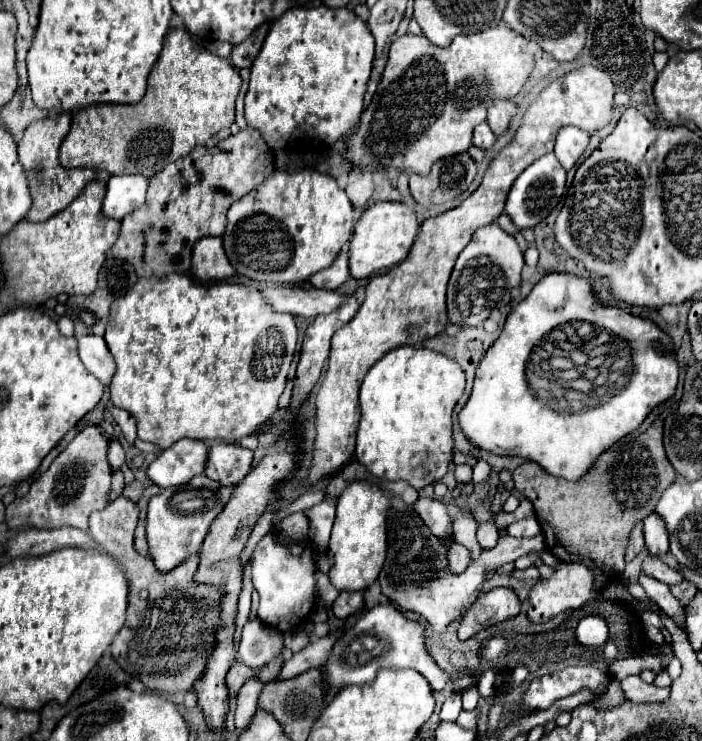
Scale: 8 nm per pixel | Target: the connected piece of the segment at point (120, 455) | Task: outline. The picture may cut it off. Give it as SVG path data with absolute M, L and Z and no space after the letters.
M113 441L109 447L109 463L113 469L119 469L125 463L125 451L119 441Z

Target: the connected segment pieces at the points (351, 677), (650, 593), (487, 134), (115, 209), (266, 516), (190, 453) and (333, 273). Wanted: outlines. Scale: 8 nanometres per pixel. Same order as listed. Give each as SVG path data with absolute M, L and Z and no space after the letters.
M377 605L373 609L363 611L359 615L359 621L347 631L343 631L343 635L337 639L323 671L329 687L341 691L343 687L349 685L373 683L377 671L383 667L391 667L391 669L411 667L419 671L435 691L441 691L449 681L449 675L443 673L425 651L421 625L403 617L403 613L397 611L393 605Z
M643 573L639 577L639 583L641 583L641 587L647 593L647 597L653 603L657 603L679 627L685 627L685 611L683 611L683 605L671 595L671 591L669 591L669 587L665 587L665 583L657 583L655 579L649 579Z
M479 123L479 125L473 129L473 145L475 145L475 147L486 150L487 147L492 147L495 141L496 136L493 135L493 131L489 129L487 123Z
M113 175L107 181L103 213L121 221L127 213L145 203L149 179L145 175Z
M264 513L253 528L251 536L242 553L241 564L243 570L249 562L256 544L261 540L261 538L271 531L271 521L274 521L275 515L276 513Z
M181 439L147 465L147 477L161 489L187 483L193 475L203 473L207 449L203 441Z
M347 247L337 255L337 259L333 261L333 265L329 265L327 269L321 269L319 273L315 273L309 281L313 287L317 289L337 289L339 285L343 285L347 279L351 277L349 273L349 251Z

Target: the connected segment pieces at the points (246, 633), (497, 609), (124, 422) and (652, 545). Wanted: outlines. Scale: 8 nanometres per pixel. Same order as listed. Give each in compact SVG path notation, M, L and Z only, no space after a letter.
M259 619L243 627L239 657L247 667L259 669L269 661L273 661L275 657L279 657L283 649L285 649L285 643L283 643L281 631L273 627L265 627L265 623L261 623Z
M509 587L491 589L483 593L463 615L459 625L459 639L467 641L477 631L517 615L519 609L521 609L521 601L513 589Z
M107 403L107 405L105 405L105 411L107 411L107 413L111 413L111 417L113 417L116 424L121 427L121 431L123 431L123 435L125 435L127 443L129 443L129 445L133 445L133 441L137 439L135 418L127 411L117 409L113 403Z
M649 515L643 519L643 535L645 535L645 547L651 555L663 557L669 551L669 539L665 531L665 523L661 523L659 515Z

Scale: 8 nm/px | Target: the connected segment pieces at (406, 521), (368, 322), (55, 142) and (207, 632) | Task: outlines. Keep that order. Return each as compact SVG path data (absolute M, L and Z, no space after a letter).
M391 495L391 509L387 513L387 541L387 561L379 573L383 595L401 609L419 613L429 623L437 639L441 639L449 623L461 617L463 611L481 595L489 571L495 573L503 563L515 561L531 551L545 549L543 535L531 539L501 535L497 545L493 549L481 551L477 561L471 561L463 573L451 573L447 567L447 545L429 531L415 509L407 505L399 495Z
M593 65L579 67L549 83L537 99L527 107L521 125L509 145L505 145L491 161L481 185L455 209L449 209L433 219L423 221L417 241L409 257L389 269L385 275L375 275L365 293L365 301L355 317L343 325L331 339L331 355L325 379L315 401L315 443L309 475L301 485L317 485L327 475L345 467L355 451L355 431L359 425L359 385L369 367L387 351L399 345L421 345L423 339L445 331L447 307L445 291L453 265L459 253L467 247L479 227L491 225L505 211L505 201L511 185L523 169L535 159L553 151L555 137L561 127L575 125L587 133L605 127L611 121L613 109L613 81L609 75Z
M59 113L55 117L47 117L43 121L35 121L25 129L23 139L19 141L19 161L27 171L29 189L33 195L33 207L27 213L29 221L47 221L55 213L63 211L69 203L73 203L79 193L85 189L89 181L95 179L93 169L65 169L59 165L59 145L69 133L71 113Z
M117 497L105 509L93 511L89 515L91 537L99 543L99 547L103 547L103 551L107 551L109 555L119 559L119 563L129 579L127 621L125 621L123 629L115 635L115 639L111 643L111 653L113 653L115 661L121 665L121 669L127 675L137 677L147 689L159 691L165 695L173 695L179 691L185 693L185 691L191 691L195 687L195 683L203 677L207 659L217 645L217 629L219 629L219 621L221 621L219 611L221 611L223 593L213 585L193 581L195 571L197 571L197 563L199 563L199 555L187 557L181 565L177 565L175 569L171 569L167 573L159 571L151 557L139 555L135 545L133 545L133 531L137 525L137 513L139 513L139 509L135 503L131 503L125 497Z

